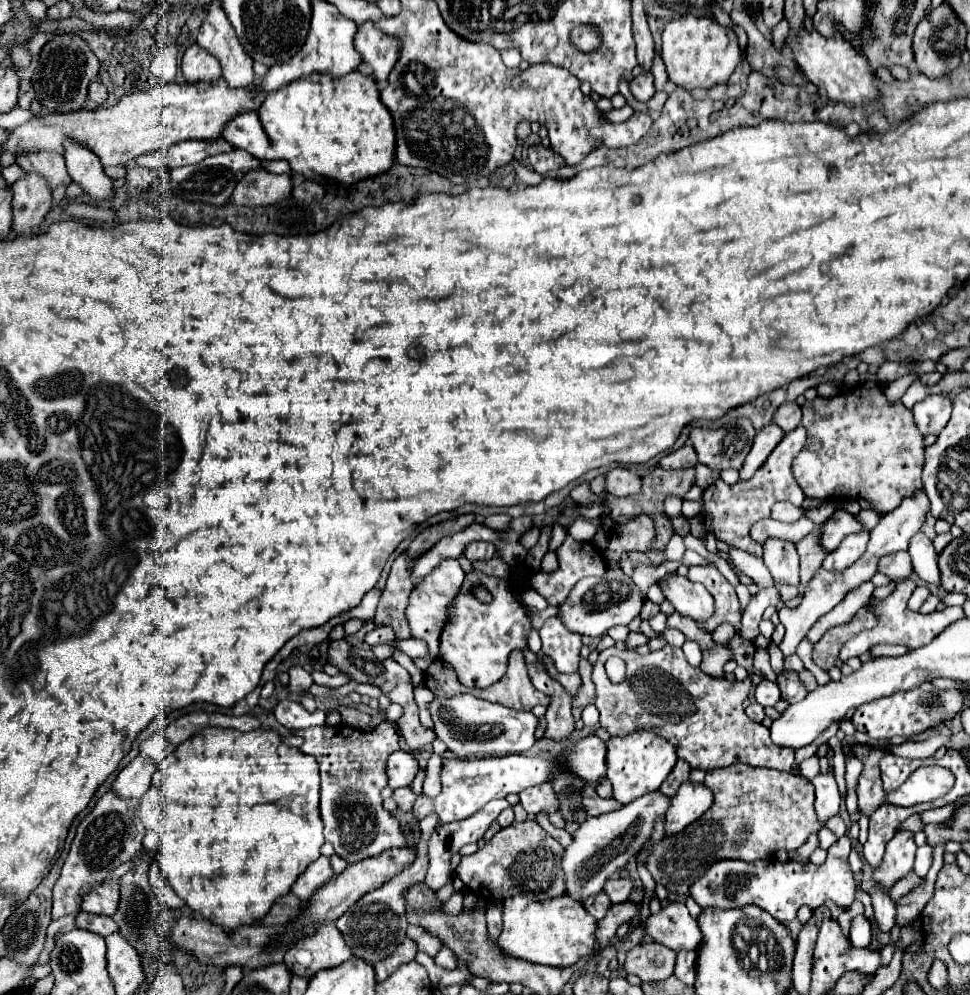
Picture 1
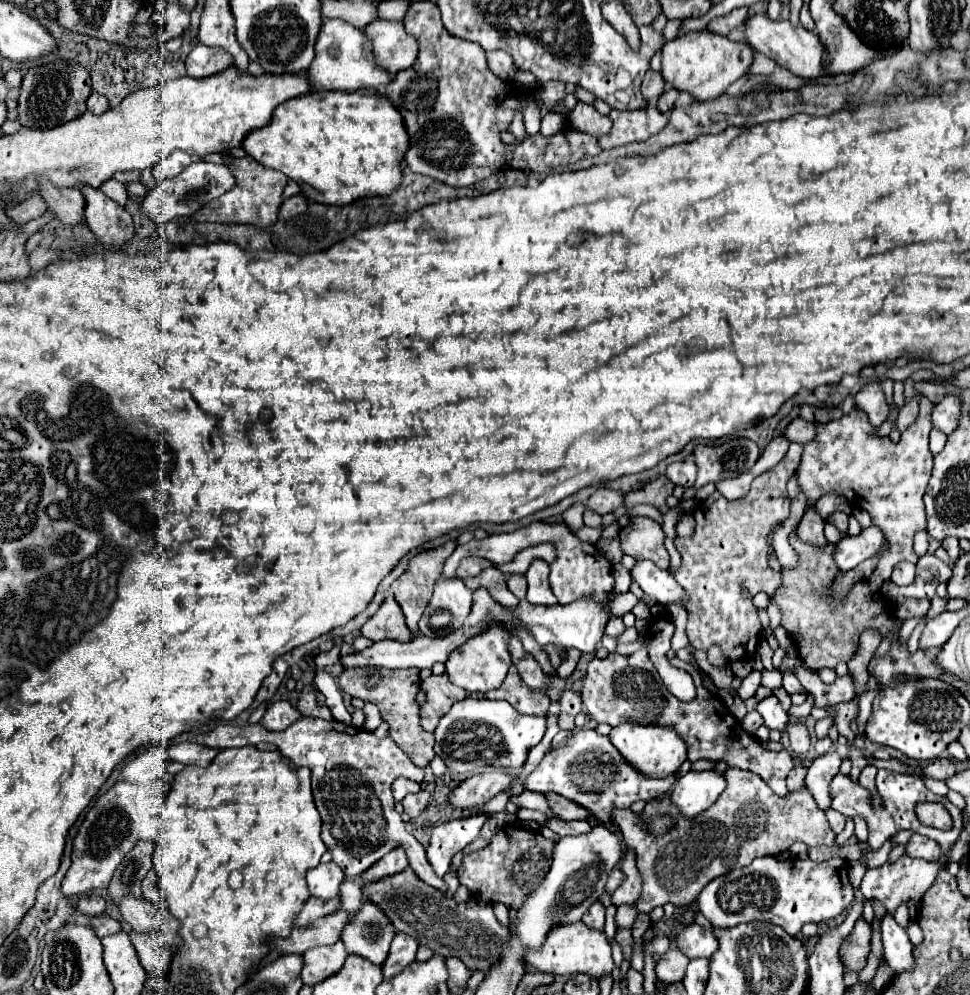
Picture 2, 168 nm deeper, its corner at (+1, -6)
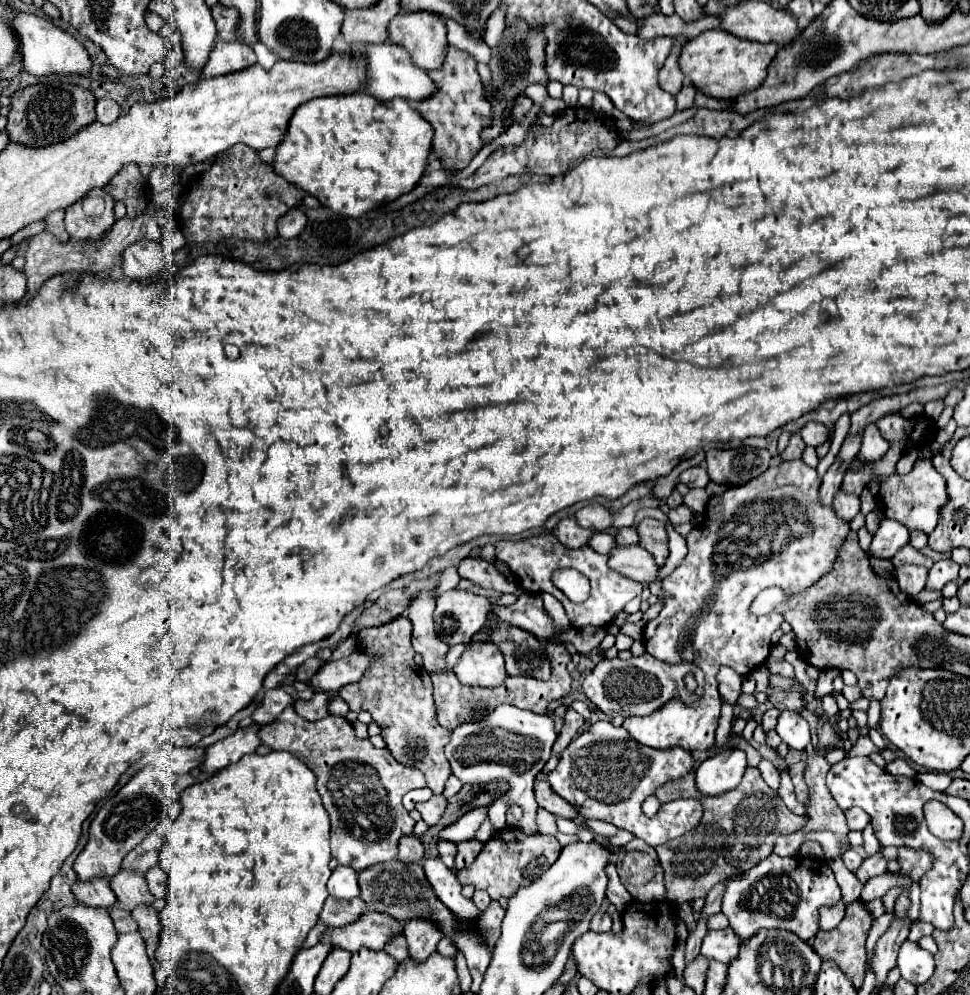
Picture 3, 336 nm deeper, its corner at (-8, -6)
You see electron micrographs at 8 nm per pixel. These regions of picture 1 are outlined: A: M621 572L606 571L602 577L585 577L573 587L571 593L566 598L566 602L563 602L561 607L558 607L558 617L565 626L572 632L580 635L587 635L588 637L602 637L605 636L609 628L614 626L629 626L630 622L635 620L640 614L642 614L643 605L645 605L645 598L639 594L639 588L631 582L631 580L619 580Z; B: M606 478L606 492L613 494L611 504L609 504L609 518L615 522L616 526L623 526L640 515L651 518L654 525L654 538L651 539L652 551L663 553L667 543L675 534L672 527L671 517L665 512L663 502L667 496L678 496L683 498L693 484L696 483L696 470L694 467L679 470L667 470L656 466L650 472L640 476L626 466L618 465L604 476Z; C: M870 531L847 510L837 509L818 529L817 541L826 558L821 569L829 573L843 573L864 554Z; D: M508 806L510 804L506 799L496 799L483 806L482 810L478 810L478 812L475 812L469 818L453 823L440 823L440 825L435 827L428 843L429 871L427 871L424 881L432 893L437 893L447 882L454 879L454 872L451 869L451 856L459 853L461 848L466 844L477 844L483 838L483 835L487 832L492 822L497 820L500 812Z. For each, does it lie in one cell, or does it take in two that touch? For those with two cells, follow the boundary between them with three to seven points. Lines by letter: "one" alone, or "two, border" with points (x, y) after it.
A: one
B: two, border (641, 476), (641, 487), (637, 493), (614, 496)
C: two, border (865, 530), (849, 533), (836, 548), (825, 553)
D: one

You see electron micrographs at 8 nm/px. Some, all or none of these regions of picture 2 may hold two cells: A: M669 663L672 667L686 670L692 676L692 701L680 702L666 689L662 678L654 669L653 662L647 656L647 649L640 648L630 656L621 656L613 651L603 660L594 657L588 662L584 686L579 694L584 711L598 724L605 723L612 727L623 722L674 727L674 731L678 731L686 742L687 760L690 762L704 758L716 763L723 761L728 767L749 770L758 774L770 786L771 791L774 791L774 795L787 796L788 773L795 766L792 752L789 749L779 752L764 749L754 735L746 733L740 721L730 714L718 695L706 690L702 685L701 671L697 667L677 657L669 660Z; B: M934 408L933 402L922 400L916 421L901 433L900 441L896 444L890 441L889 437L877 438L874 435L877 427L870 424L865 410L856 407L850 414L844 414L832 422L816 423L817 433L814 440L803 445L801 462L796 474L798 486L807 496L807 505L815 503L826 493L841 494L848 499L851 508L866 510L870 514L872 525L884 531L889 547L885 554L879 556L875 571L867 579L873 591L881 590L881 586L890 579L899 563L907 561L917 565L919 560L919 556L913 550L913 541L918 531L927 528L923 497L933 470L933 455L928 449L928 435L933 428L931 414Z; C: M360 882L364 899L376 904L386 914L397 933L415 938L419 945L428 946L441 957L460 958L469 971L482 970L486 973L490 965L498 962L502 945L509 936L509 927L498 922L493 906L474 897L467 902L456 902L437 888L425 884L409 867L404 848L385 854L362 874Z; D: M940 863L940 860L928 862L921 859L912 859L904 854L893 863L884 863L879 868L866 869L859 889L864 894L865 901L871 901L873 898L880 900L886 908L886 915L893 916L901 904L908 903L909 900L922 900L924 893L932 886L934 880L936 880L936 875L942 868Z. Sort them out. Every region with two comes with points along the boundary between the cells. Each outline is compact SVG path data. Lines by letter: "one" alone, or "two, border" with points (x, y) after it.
A: one
B: one
C: two, border (409, 867), (385, 875), (362, 885)
D: one

